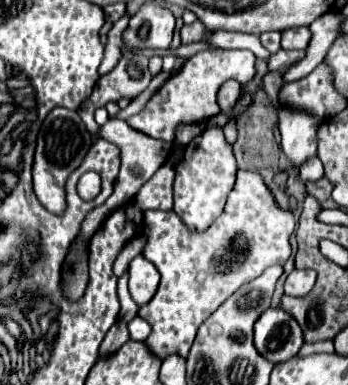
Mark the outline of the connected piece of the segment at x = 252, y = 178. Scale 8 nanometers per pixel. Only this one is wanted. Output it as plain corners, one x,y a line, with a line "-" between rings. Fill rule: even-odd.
239,171
233,191
227,197
225,211
213,221
213,225
201,233
189,231
183,221
177,217
175,211
145,211
143,227
147,233
147,245
143,255
157,267
161,273
161,283
155,297
139,309
139,317
143,317
151,327
151,335
147,337
149,349
159,357
167,357
177,353
187,357
189,347
195,339
197,327
227,299
231,297
241,285
259,277
271,265
283,265
291,255
289,237
295,231
295,219
291,211
283,211
277,207
273,195
269,193
267,185
261,177
253,171

